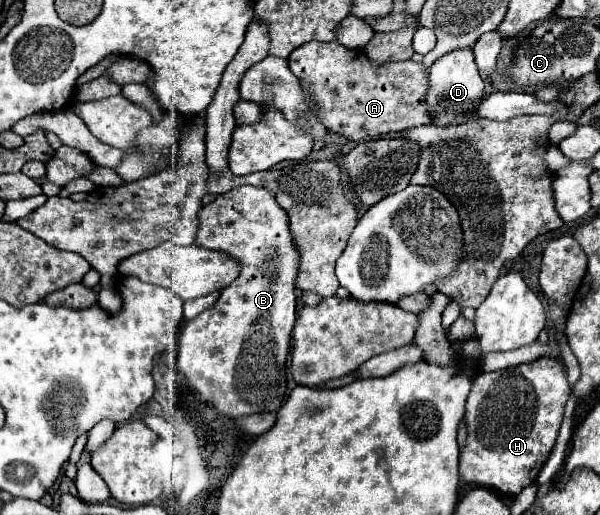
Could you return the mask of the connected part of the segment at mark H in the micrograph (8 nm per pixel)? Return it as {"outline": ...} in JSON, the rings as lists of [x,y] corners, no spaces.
{"outline":[[[539,358],[535,362],[519,364],[515,368],[505,368],[499,372],[481,372],[475,378],[471,394],[467,398],[467,442],[459,462],[461,478],[465,482],[493,488],[511,496],[517,496],[525,486],[531,486],[537,480],[545,460],[549,458],[551,448],[555,446],[569,394],[571,388],[567,382],[565,366],[557,358]]]}

